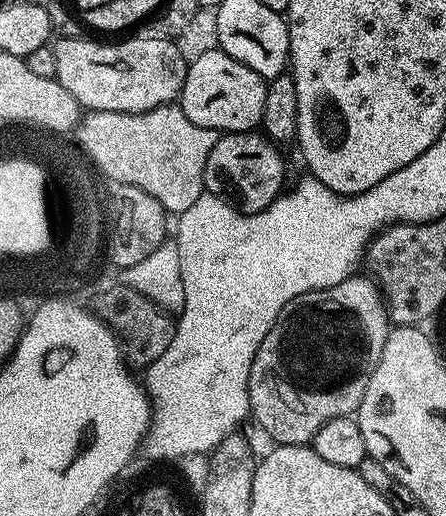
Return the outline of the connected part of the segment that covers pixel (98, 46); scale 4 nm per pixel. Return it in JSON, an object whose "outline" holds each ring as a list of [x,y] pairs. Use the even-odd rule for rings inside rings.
{"outline":[[[88,36],[74,39],[59,38],[53,43],[56,52],[56,78],[58,83],[78,101],[79,107],[87,111],[107,110],[108,112],[128,112],[143,114],[157,106],[173,103],[181,95],[186,79],[186,62],[180,54],[180,48],[169,38],[160,40],[140,40],[130,36],[127,42],[122,40],[98,40],[93,42]]]}

